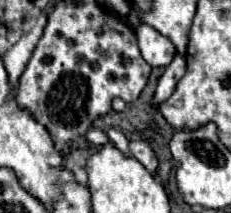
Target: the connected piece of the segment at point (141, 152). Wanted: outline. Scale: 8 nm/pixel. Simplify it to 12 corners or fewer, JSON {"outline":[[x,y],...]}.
{"outline":[[131,140],[132,156],[149,172],[159,166],[155,152],[145,140]]}

